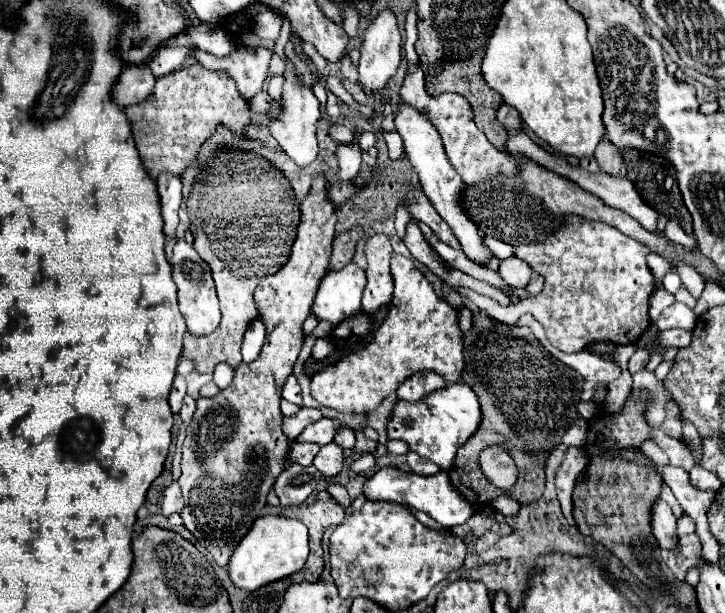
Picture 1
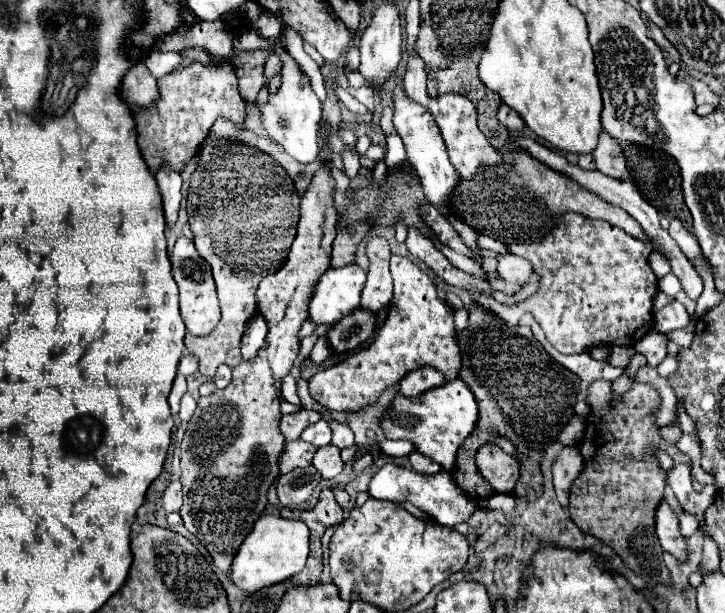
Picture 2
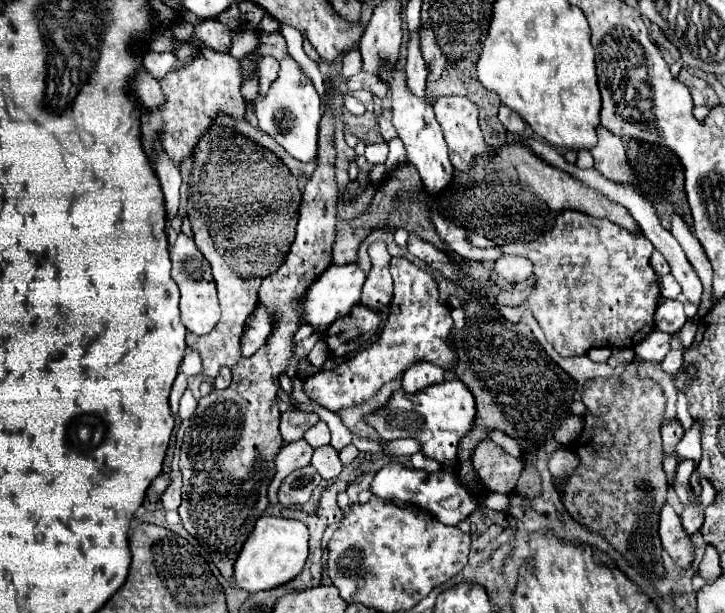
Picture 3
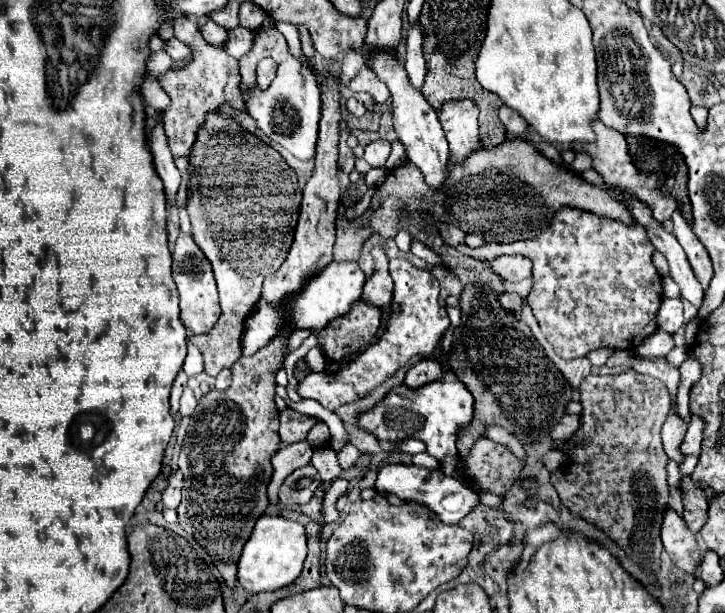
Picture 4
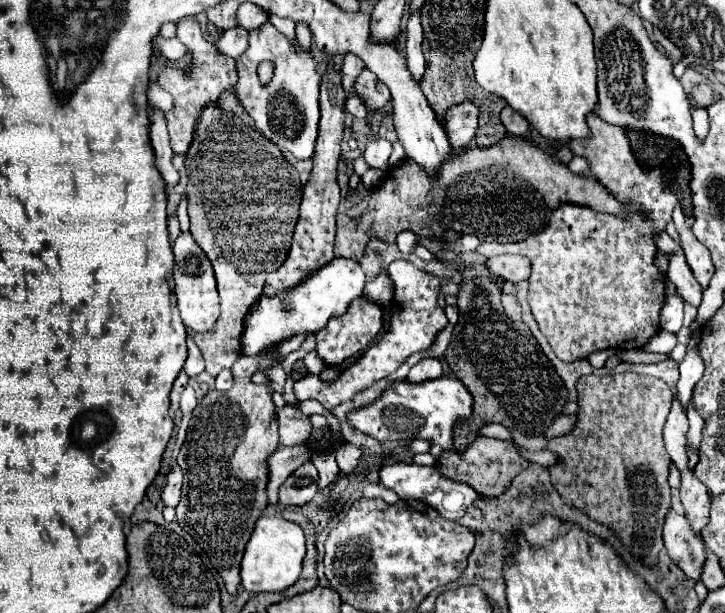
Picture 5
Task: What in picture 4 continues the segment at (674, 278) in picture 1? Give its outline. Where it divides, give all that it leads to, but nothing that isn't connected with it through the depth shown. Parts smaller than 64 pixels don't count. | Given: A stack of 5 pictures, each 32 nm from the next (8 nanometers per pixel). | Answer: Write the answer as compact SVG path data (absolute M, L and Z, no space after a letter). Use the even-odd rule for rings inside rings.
M664 276L662 278L663 296L665 298L676 298L680 296L679 286L670 278L670 276Z

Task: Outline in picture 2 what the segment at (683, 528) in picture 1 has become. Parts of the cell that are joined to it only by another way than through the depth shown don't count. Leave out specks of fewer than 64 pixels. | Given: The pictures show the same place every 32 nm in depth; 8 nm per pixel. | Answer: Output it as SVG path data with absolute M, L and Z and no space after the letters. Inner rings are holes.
M684 510L680 516L680 528L682 528L684 536L692 536L698 530L698 526L700 526L700 520L692 512Z

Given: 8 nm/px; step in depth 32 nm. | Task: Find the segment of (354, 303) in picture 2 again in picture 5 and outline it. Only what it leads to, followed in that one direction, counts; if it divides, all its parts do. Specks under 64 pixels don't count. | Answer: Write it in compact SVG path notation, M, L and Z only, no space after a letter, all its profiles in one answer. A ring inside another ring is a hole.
M334 258L318 272L308 276L304 284L278 292L276 296L262 294L256 304L250 308L248 316L244 318L244 334L242 334L242 354L254 356L264 348L284 342L296 334L316 334L324 328L324 324L334 318L342 316L348 310L348 304L362 296L366 284L366 276L356 260L348 258Z

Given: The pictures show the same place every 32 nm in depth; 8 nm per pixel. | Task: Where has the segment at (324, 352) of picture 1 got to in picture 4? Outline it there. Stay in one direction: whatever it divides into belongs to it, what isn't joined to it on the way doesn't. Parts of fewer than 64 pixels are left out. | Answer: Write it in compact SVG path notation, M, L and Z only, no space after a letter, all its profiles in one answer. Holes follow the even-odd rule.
M318 346L312 348L312 350L306 354L306 364L308 364L308 368L310 368L312 372L322 372L322 370L326 368L326 360L324 360L324 356L322 356L322 352L320 352Z

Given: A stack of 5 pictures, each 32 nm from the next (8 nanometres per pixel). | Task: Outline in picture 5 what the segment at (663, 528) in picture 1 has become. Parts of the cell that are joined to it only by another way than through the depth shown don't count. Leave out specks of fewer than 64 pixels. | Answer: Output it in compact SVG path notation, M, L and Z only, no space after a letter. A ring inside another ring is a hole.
M674 510L668 512L666 524L664 524L664 544L668 550L668 556L674 560L676 566L684 570L686 576L690 576L694 582L702 580L702 568L706 562L706 548L704 540L698 532L692 530L690 522L676 514Z

